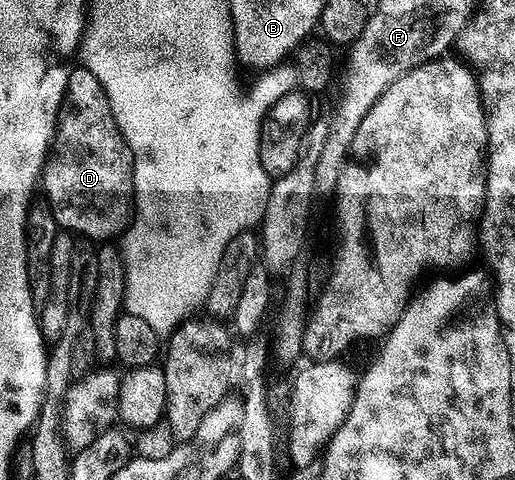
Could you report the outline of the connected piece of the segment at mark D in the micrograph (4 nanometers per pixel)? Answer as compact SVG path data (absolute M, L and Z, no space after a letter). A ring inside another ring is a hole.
M83 67L73 68L68 74L64 103L60 106L56 123L56 137L44 162L42 193L48 196L46 204L61 230L71 231L96 243L107 242L115 233L116 236L123 234L126 222L134 212L132 153L118 131L118 123L114 119L114 111L110 111L110 99L102 83L98 83L98 79Z

